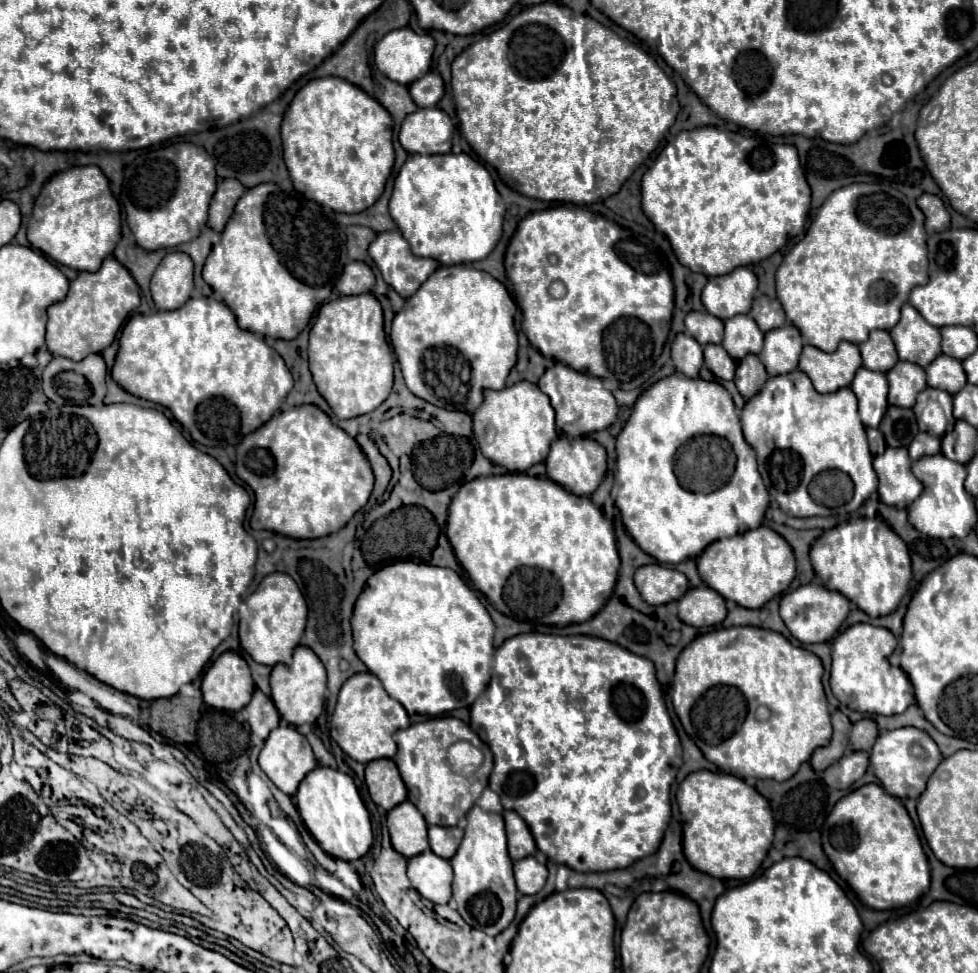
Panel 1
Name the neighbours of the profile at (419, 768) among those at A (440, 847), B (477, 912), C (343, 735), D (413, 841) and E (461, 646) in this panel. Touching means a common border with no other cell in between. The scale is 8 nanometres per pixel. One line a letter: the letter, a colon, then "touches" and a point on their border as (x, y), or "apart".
A: touches (444, 825)
B: touches (468, 811)
C: touches (395, 741)
D: touches (418, 810)
E: touches (440, 714)

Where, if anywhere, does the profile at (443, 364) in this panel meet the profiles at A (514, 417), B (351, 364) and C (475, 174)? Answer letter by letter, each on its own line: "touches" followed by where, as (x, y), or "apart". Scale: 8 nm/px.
A: touches (483, 396)
B: touches (391, 348)
C: touches (454, 264)

